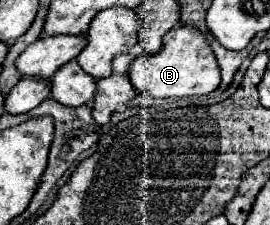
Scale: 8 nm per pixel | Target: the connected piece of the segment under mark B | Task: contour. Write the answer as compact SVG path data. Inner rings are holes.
M174 26L164 36L164 46L158 54L134 58L130 64L130 82L138 92L146 92L152 98L182 98L210 94L220 84L220 72L216 58L206 42L206 38L194 26Z

